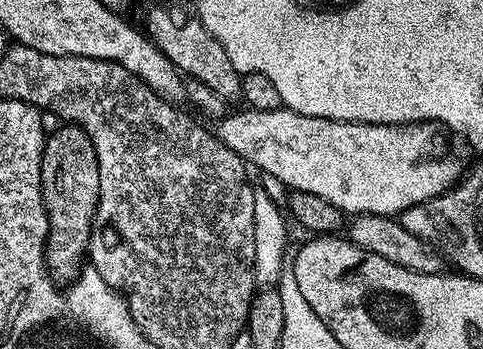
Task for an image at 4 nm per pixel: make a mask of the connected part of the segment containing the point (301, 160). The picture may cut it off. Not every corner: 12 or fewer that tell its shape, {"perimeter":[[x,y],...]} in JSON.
{"perimeter":[[227,112],[218,138],[288,190],[397,218],[451,189],[433,121]]}

